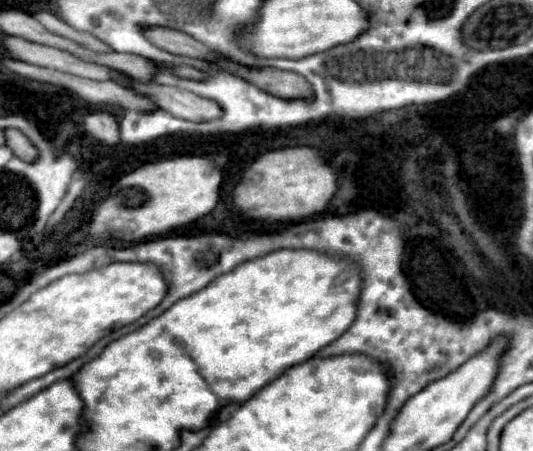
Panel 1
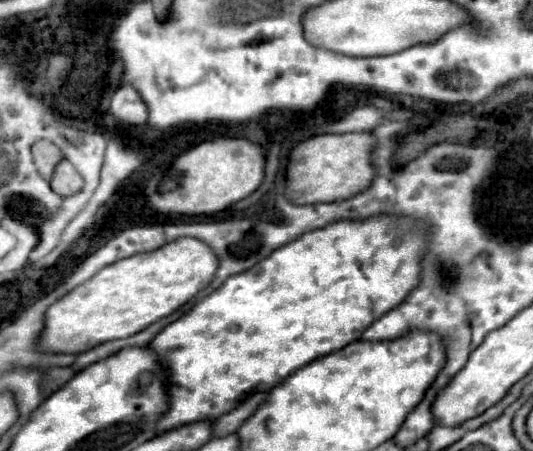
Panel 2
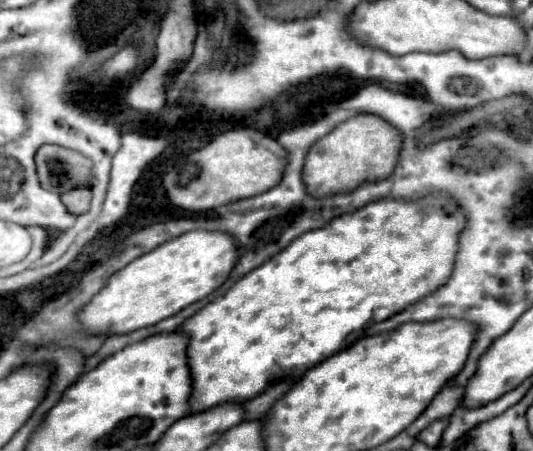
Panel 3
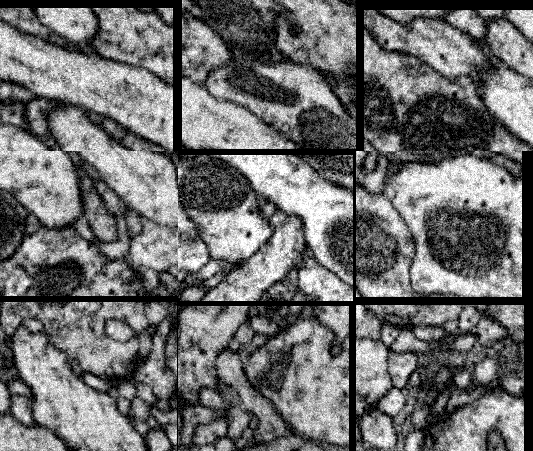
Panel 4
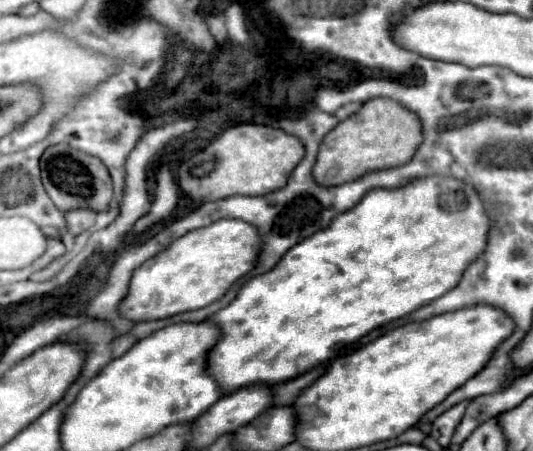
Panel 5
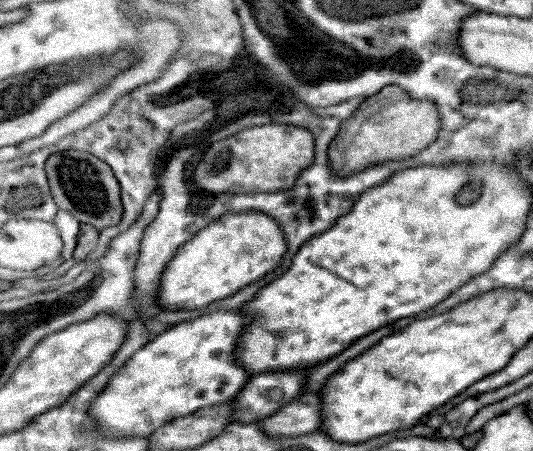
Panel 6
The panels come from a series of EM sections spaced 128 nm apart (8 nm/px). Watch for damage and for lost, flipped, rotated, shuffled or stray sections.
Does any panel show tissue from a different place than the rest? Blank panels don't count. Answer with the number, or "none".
4

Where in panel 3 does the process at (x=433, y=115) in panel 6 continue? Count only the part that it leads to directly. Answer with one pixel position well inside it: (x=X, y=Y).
(x=365, y=148)

